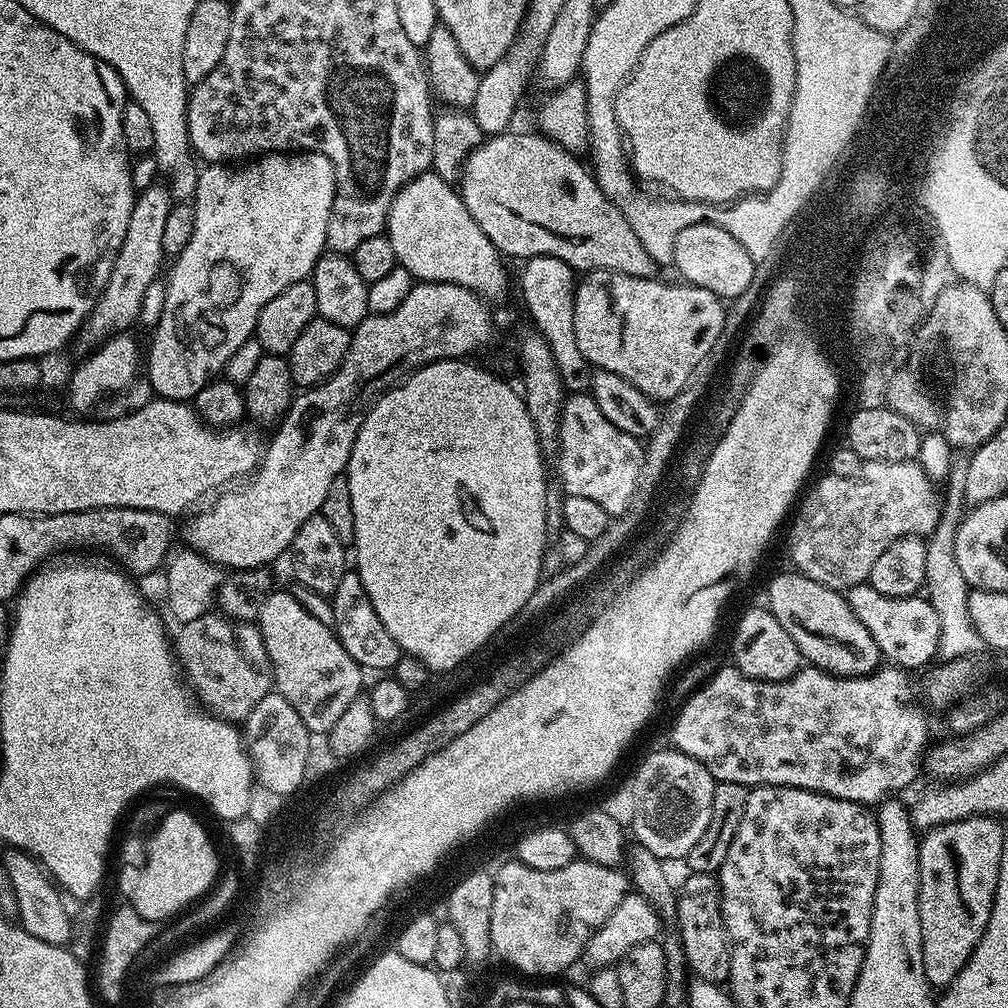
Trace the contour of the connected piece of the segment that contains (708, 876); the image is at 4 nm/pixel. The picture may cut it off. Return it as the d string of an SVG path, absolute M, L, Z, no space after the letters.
M688 872L684 881L679 881L676 893L676 919L678 935L684 947L684 957L688 963L689 973L697 980L714 982L723 985L730 974L730 958L732 957L732 945L728 943L728 931L724 928L724 919L720 913L720 882L710 872Z

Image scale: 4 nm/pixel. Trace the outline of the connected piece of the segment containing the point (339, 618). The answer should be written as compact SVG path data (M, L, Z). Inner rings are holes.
M345 571L342 582L338 582L338 590L334 590L330 597L334 610L334 622L332 630L340 640L340 645L354 658L361 669L373 668L376 674L384 674L387 670L395 669L401 658L401 650L398 642L390 638L390 630L382 626L382 618L378 618L378 610L374 610L374 602L366 594L366 586L362 586L362 578L359 571Z

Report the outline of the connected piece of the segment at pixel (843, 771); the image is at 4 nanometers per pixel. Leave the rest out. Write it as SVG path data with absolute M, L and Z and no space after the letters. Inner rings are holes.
M734 666L720 668L708 684L704 684L684 705L676 716L676 725L672 728L671 747L680 752L690 754L690 758L698 758L710 770L710 774L718 782L738 782L745 786L763 786L765 784L784 784L788 788L801 788L811 792L821 792L834 798L842 798L846 802L863 804L865 806L879 805L881 800L887 800L900 794L903 788L908 788L916 780L916 775L922 772L922 765L929 747L928 720L920 713L915 704L918 692L912 689L912 680L907 671L895 666L881 666L869 676L831 676L820 668L801 667L788 680L752 680L744 676Z

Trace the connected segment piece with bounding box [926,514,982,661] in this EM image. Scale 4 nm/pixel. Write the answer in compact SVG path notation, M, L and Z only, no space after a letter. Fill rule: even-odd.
M948 514L941 515L938 526L926 540L926 596L932 601L934 610L938 614L940 627L938 656L941 661L968 658L973 655L971 652L982 648L981 638L974 630L974 622L970 622L968 613L970 589L962 578L962 570L958 570L958 562L952 553L957 523L955 515L953 517Z

